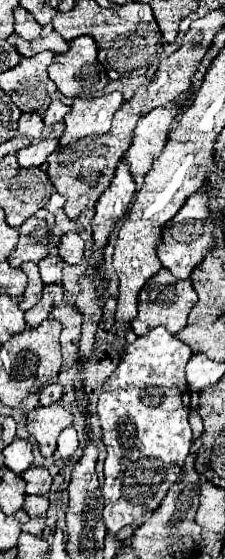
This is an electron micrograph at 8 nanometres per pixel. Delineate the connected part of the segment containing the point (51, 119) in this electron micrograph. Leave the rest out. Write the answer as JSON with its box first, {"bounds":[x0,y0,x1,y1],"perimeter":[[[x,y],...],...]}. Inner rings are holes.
{"bounds":[42,96,70,126],"perimeter":[[[54,96],[52,102],[50,102],[50,106],[48,106],[48,110],[42,114],[42,120],[44,120],[46,126],[52,126],[54,122],[60,122],[68,112],[70,112],[70,106],[62,104],[62,102]]]}

